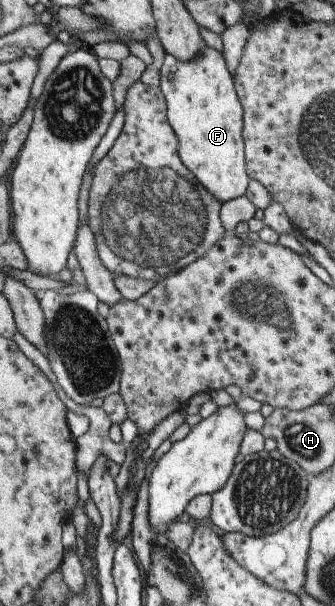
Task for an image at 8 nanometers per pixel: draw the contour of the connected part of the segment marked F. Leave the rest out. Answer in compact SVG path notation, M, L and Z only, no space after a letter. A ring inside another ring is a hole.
M205 44L195 60L177 60L165 54L159 87L166 100L167 120L179 140L179 158L185 168L189 168L219 202L245 195L250 178L245 170L244 112L223 52Z

